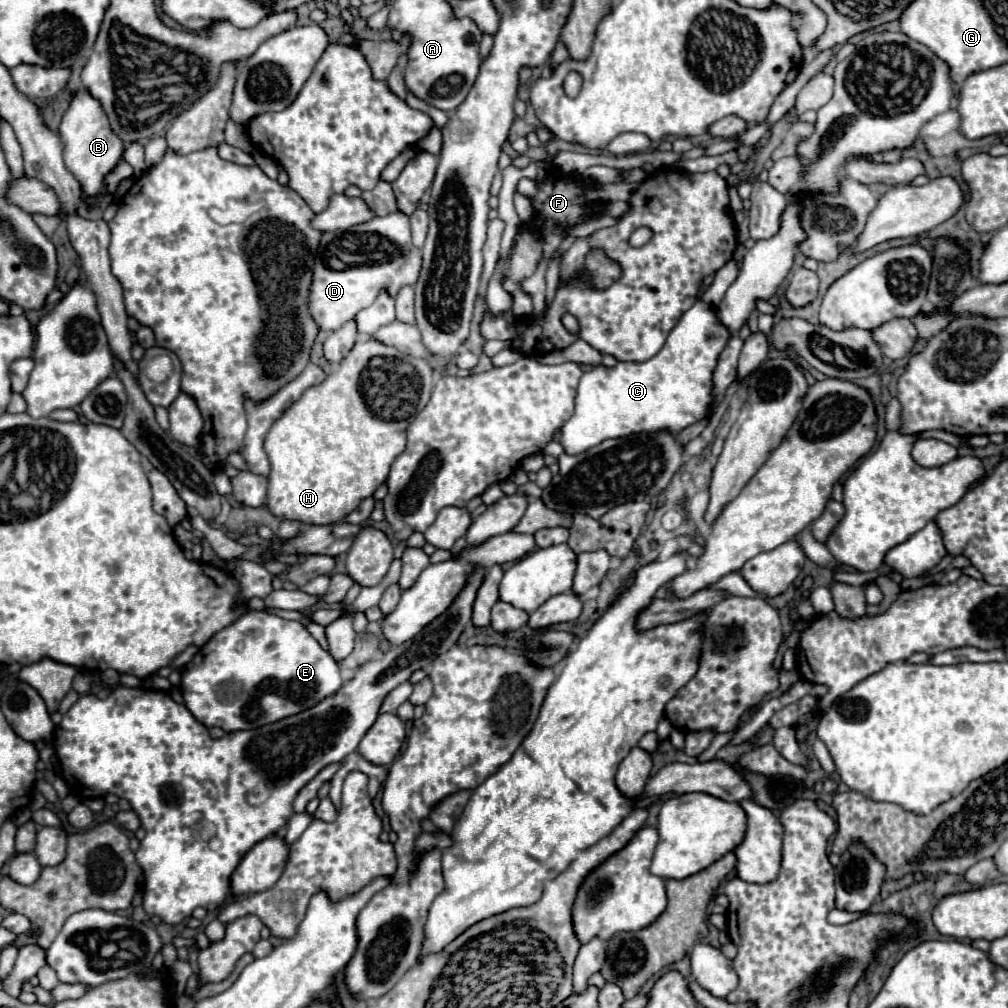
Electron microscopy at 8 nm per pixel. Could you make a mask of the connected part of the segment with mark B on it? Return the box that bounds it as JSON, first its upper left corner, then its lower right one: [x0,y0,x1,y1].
[60,89,124,195]

